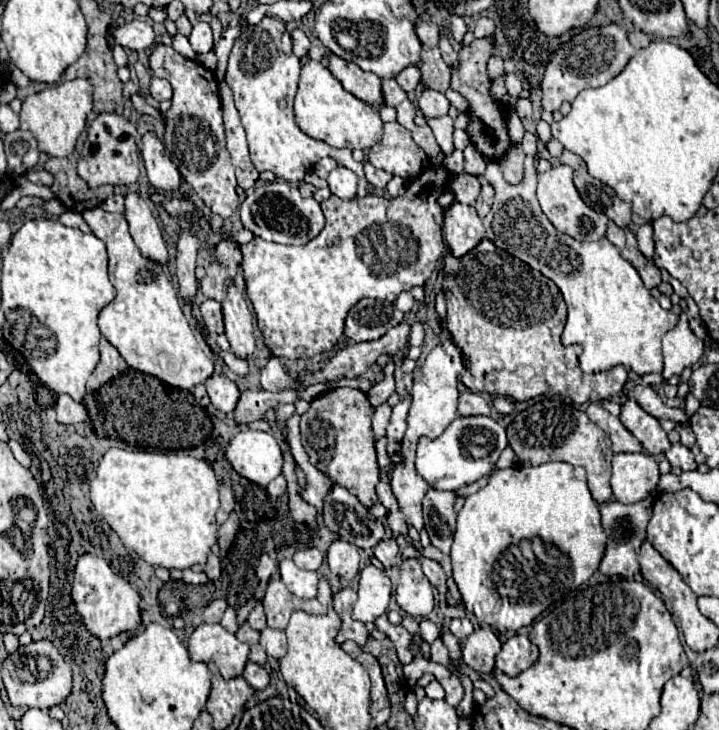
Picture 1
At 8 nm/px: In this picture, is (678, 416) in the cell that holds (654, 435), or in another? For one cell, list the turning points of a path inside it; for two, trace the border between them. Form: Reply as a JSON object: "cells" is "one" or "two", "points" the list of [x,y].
{"cells":"two","points":[[627,396],[635,400],[650,416],[654,416],[654,418],[660,421]]}

